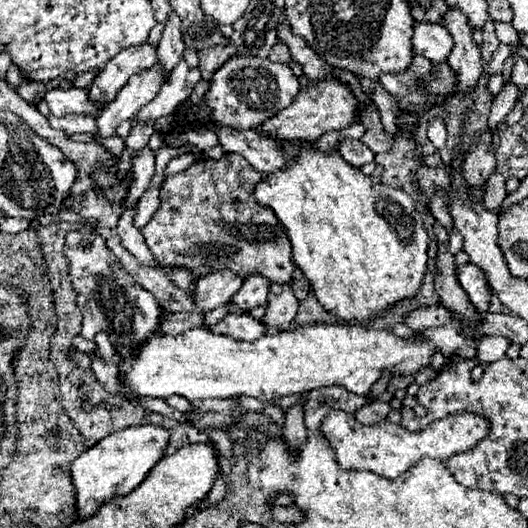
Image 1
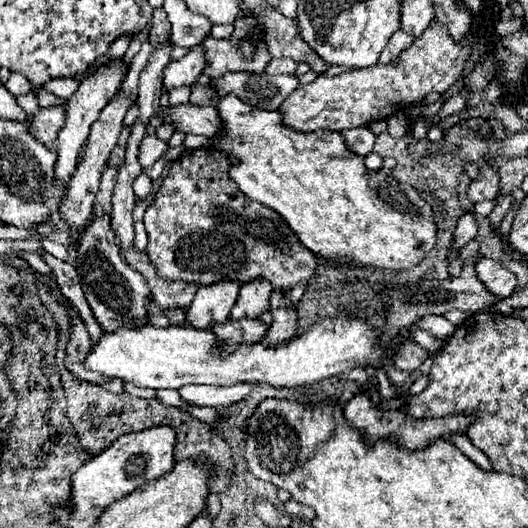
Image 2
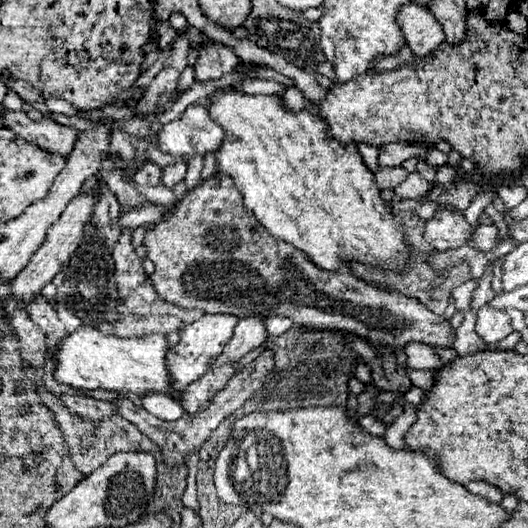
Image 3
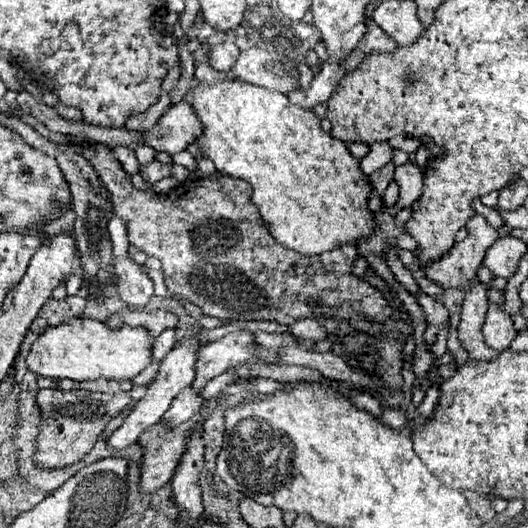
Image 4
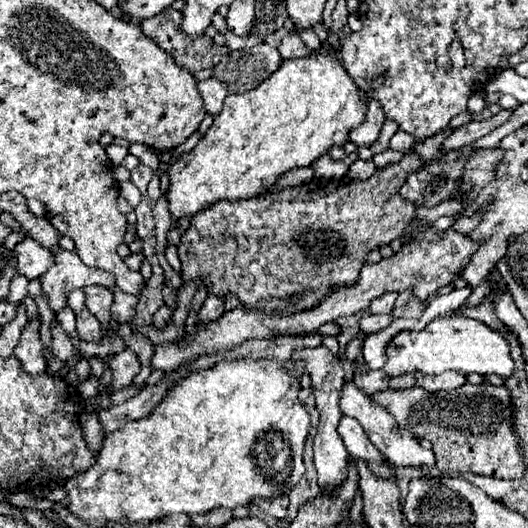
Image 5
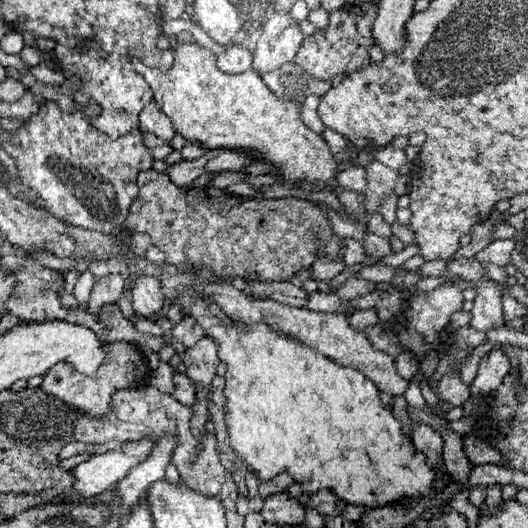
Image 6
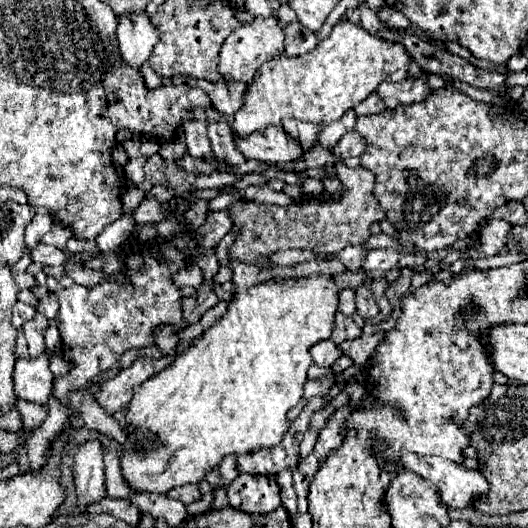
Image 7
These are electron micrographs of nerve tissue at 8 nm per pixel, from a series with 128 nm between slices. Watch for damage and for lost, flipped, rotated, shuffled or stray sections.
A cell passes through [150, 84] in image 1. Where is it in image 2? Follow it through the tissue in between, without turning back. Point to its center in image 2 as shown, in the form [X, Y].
[79, 204]

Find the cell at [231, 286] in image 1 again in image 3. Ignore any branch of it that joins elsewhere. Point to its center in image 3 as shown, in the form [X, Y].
[202, 341]

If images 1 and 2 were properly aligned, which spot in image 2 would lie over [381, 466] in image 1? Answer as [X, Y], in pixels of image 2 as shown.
[403, 457]

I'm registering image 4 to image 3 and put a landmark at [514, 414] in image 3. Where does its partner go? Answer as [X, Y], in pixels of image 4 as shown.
[512, 421]

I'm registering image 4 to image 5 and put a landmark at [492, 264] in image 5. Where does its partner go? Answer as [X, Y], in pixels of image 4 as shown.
[28, 270]

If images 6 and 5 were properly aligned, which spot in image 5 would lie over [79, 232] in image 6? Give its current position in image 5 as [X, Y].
[449, 222]

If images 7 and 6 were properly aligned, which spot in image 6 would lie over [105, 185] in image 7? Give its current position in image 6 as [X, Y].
[430, 182]

